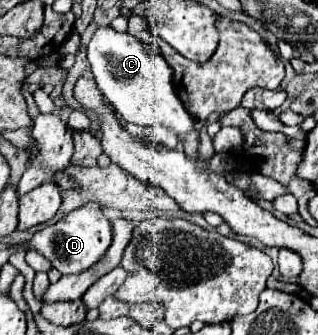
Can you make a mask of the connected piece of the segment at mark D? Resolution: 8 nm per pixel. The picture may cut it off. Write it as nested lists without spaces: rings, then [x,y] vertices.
[[[90,202],[90,204],[70,212],[60,222],[46,226],[42,232],[34,234],[30,244],[40,254],[44,254],[58,272],[80,274],[80,272],[92,268],[106,254],[106,250],[112,244],[112,226],[110,226],[108,218],[102,214],[100,206],[96,202]]]

